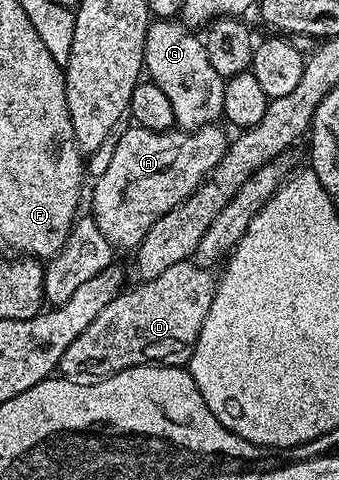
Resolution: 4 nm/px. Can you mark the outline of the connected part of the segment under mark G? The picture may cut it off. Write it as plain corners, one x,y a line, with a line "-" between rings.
178,20
151,21
146,33
145,73
172,103
174,121
181,129
213,126
223,117
225,81
208,60
206,43
193,29

